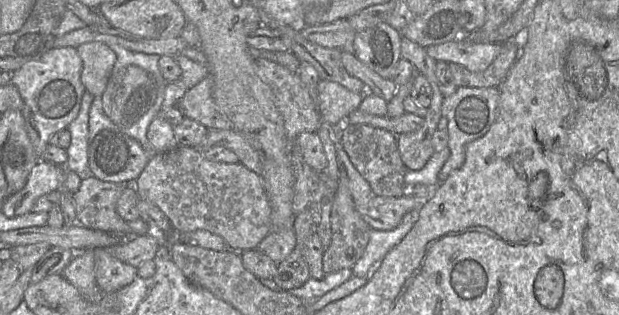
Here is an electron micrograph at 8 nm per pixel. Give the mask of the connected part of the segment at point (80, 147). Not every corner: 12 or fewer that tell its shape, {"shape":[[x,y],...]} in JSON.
{"shape":[[85,91],[77,117],[68,125],[70,145],[63,169],[81,179],[88,165],[89,110],[94,96]]}

